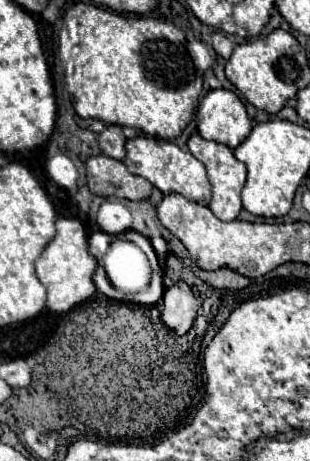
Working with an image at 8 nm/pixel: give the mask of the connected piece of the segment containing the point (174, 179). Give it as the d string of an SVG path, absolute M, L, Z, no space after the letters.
M137 136L133 140L127 140L125 150L127 150L125 166L133 174L147 178L163 194L179 192L187 200L193 200L193 202L203 204L203 206L207 206L207 202L211 200L211 184L209 184L205 166L191 152L181 150L175 142L153 138L153 136Z

